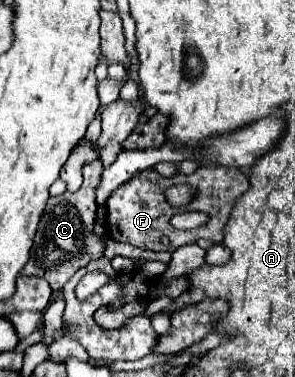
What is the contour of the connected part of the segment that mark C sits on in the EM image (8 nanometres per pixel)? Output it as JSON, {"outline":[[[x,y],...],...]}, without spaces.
{"outline":[[[96,158],[82,166],[84,182],[82,188],[76,194],[64,192],[56,198],[50,198],[46,202],[44,214],[40,218],[34,246],[30,250],[30,260],[26,262],[26,268],[20,270],[24,276],[38,276],[44,278],[52,290],[62,290],[68,278],[86,266],[90,260],[96,260],[104,252],[104,238],[96,238],[92,234],[94,218],[96,218],[96,196],[94,196],[94,184],[98,184],[98,176],[102,172],[102,160]]]}

